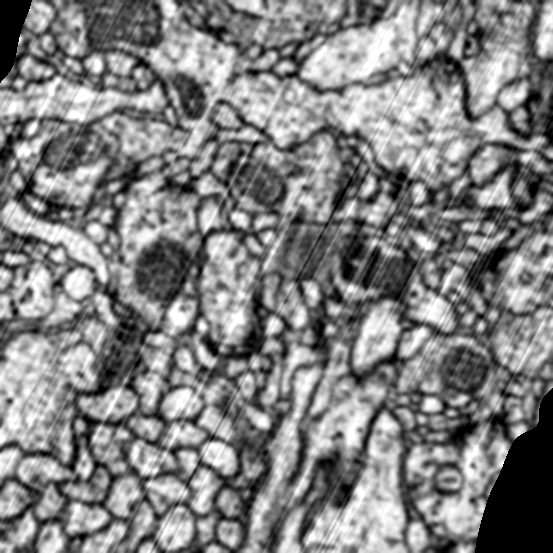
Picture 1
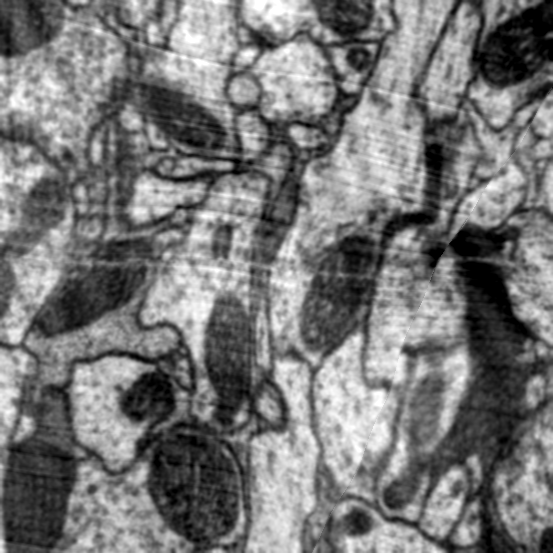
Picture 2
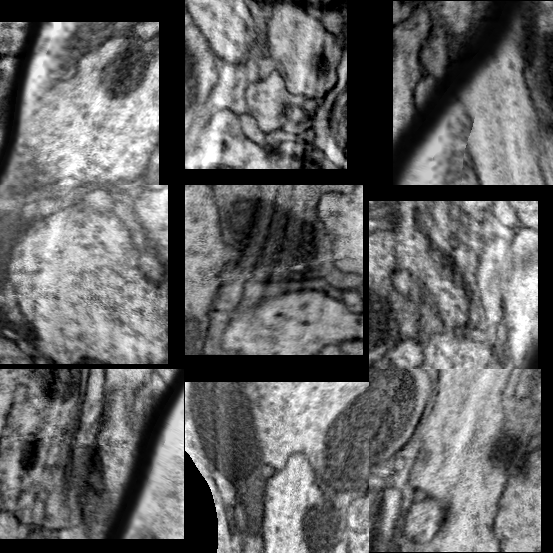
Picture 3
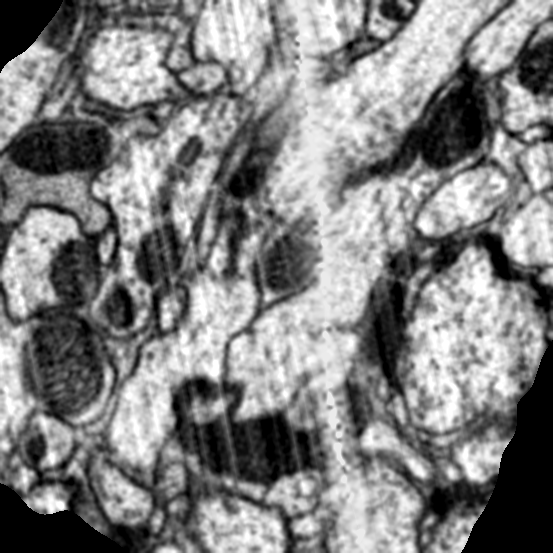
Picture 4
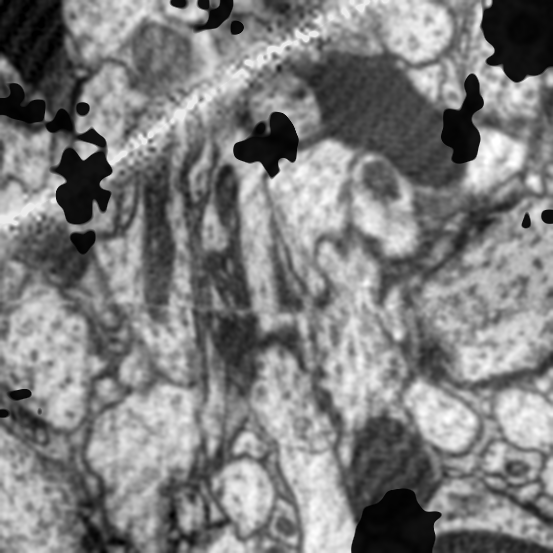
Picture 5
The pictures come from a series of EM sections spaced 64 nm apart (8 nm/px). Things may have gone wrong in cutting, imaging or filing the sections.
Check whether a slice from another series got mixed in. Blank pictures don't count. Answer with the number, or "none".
1

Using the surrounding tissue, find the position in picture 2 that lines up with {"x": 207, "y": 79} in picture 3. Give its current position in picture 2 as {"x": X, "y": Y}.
{"x": 478, "y": 152}

